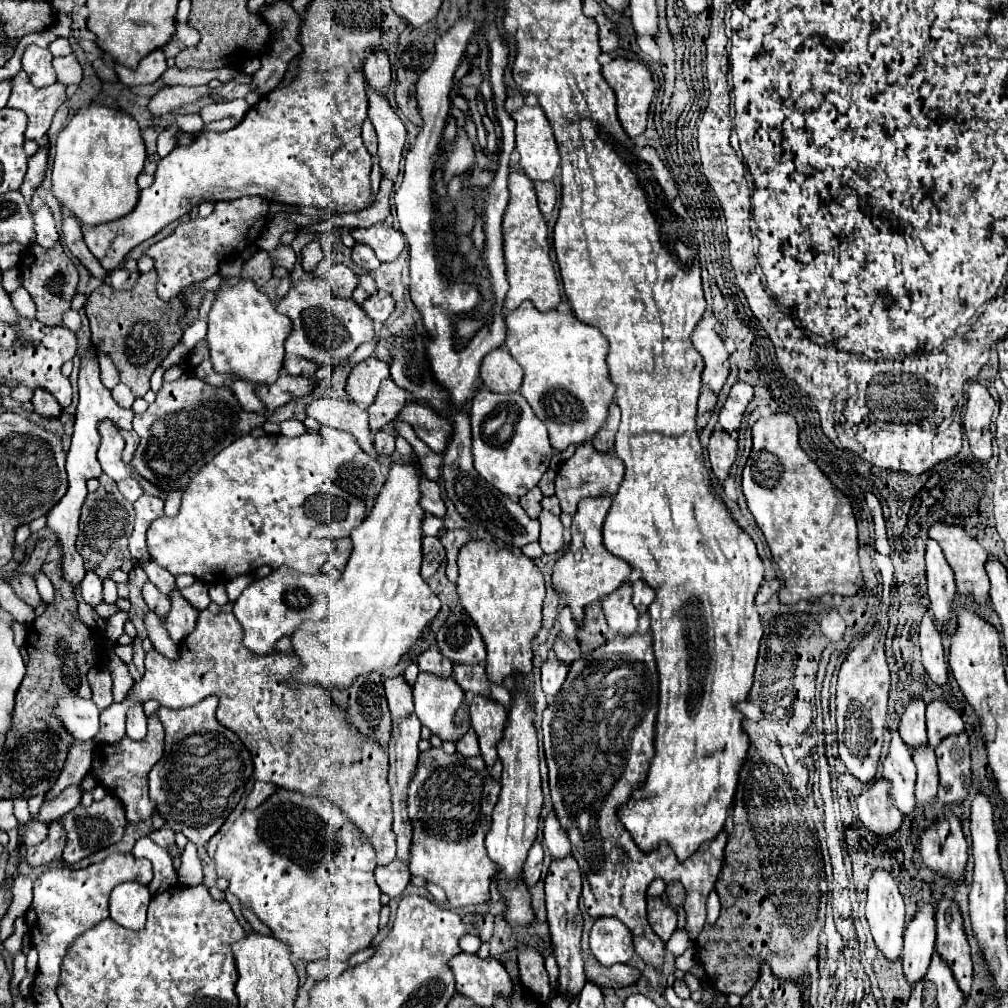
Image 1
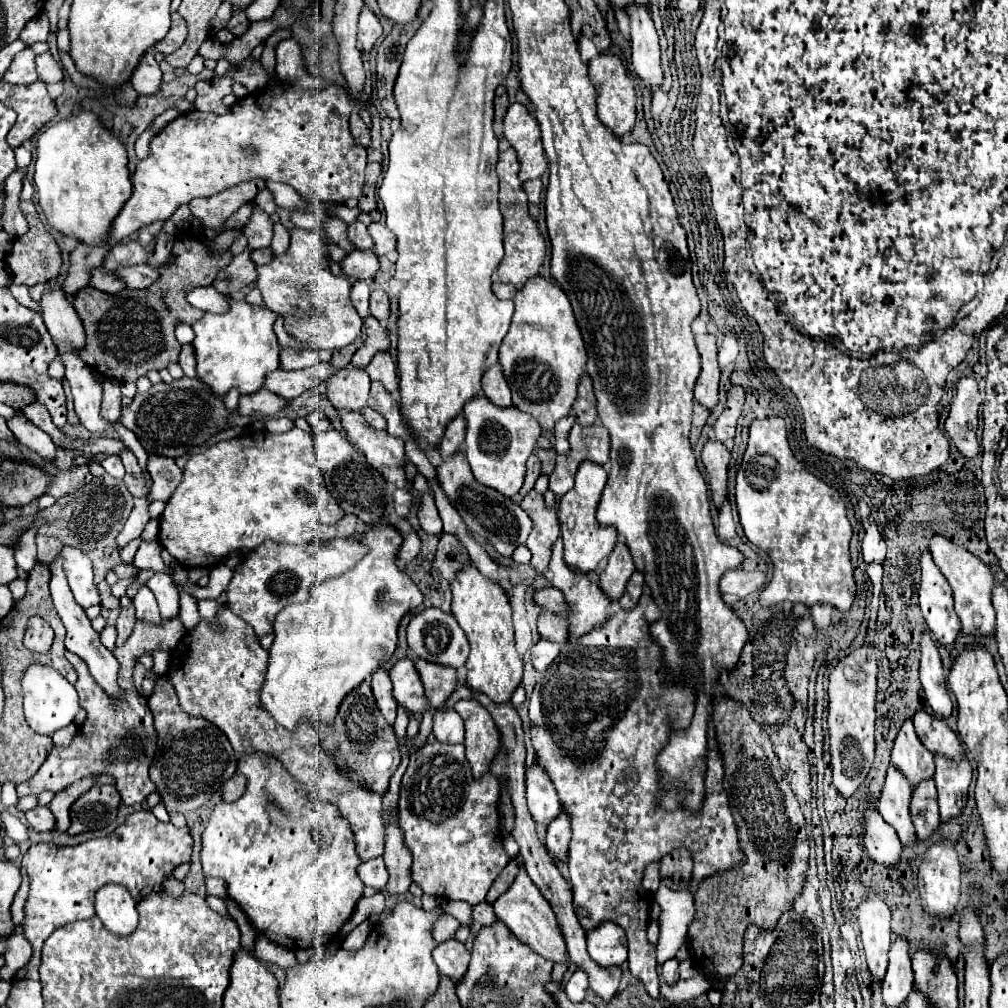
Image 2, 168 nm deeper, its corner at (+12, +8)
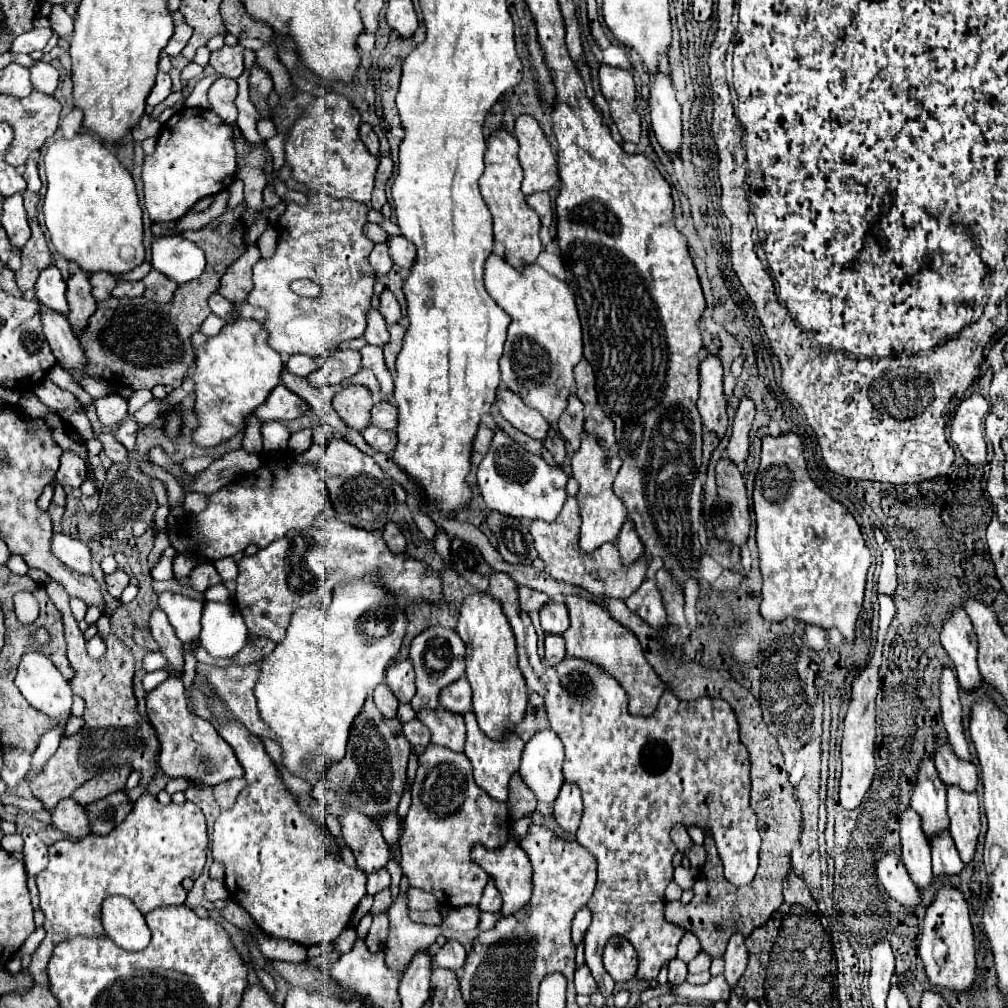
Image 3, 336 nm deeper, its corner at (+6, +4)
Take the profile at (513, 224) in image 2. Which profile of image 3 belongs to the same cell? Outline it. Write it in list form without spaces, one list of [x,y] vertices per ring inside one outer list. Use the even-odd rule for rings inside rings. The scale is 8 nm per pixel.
[[[499,130],[497,134],[493,134],[493,138],[489,140],[487,152],[485,152],[485,172],[479,178],[479,186],[481,186],[481,194],[487,202],[487,208],[493,214],[493,234],[495,234],[495,242],[505,246],[505,260],[507,264],[511,264],[515,270],[523,270],[529,264],[535,264],[541,248],[541,240],[539,240],[539,216],[535,214],[535,210],[529,208],[529,204],[525,202],[525,196],[521,192],[521,180],[523,180],[523,170],[517,158],[519,152],[519,142],[507,134],[505,130]]]

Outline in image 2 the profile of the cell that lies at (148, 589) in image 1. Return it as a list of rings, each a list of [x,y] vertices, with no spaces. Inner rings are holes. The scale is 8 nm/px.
[[[143,586],[137,596],[133,598],[133,606],[137,610],[137,618],[141,622],[147,622],[147,624],[161,624],[161,616],[159,616],[159,608],[157,608],[157,600],[153,596],[153,592]]]

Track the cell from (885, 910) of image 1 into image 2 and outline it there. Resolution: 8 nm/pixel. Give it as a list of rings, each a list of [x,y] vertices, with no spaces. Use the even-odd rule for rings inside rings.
[[[867,896],[857,908],[861,938],[873,982],[881,984],[887,970],[887,952],[891,946],[891,910],[881,896]]]

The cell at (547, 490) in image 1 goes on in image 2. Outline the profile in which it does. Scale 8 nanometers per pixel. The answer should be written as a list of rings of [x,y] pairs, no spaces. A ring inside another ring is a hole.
[[[535,448],[535,454],[539,454],[539,458],[541,458],[541,472],[543,474],[551,474],[553,472],[553,468],[555,468],[555,458],[557,458],[557,454],[555,454],[555,450],[551,448],[551,450],[545,450],[545,448]]]

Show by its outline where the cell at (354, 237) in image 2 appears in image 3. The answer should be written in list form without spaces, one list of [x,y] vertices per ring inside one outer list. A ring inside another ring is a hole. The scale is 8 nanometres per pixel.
[[[367,224],[367,226],[365,226],[365,236],[367,236],[369,240],[373,240],[375,244],[387,242],[387,234],[383,232],[383,228],[381,228],[379,224]]]

